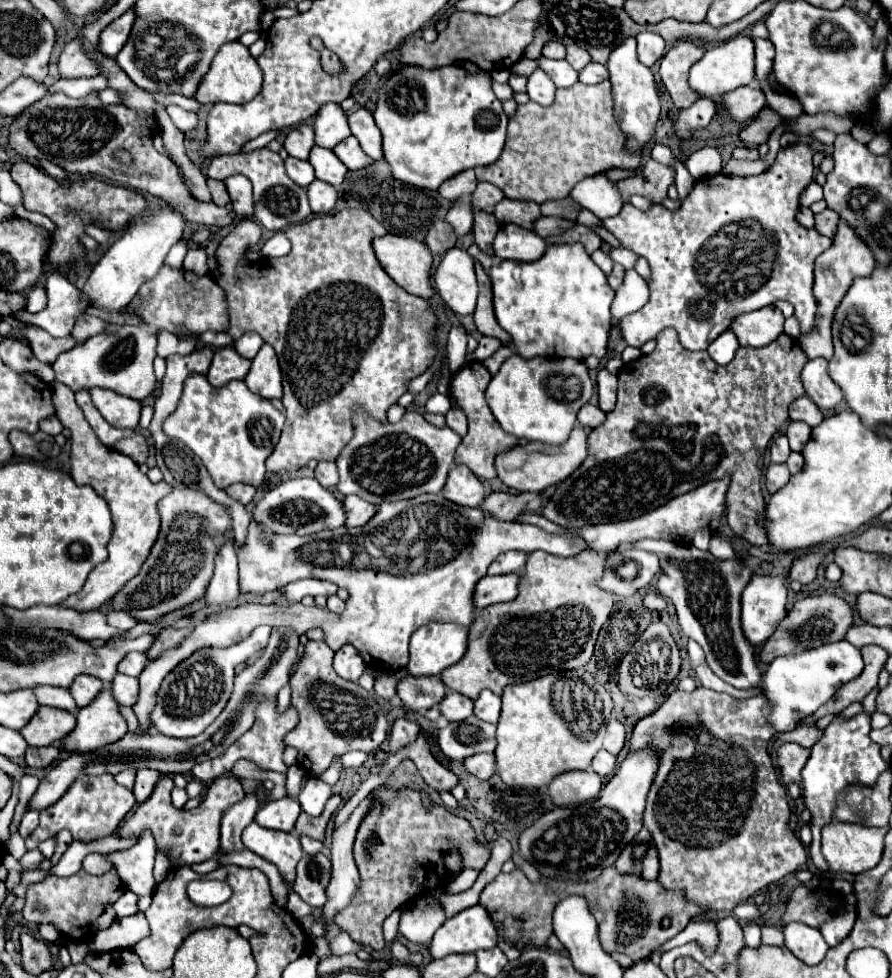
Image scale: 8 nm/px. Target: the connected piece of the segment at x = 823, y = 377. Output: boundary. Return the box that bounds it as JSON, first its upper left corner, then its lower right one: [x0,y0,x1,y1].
[802,359,844,411]

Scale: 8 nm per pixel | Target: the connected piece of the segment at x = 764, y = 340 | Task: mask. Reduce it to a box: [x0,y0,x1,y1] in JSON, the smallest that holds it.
[732,305,784,347]

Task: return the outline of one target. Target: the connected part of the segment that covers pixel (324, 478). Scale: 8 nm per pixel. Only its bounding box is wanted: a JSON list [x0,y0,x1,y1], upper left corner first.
[314,461,338,489]

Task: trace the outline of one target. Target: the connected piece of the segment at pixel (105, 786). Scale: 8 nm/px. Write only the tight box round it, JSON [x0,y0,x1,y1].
[26,773,134,849]

